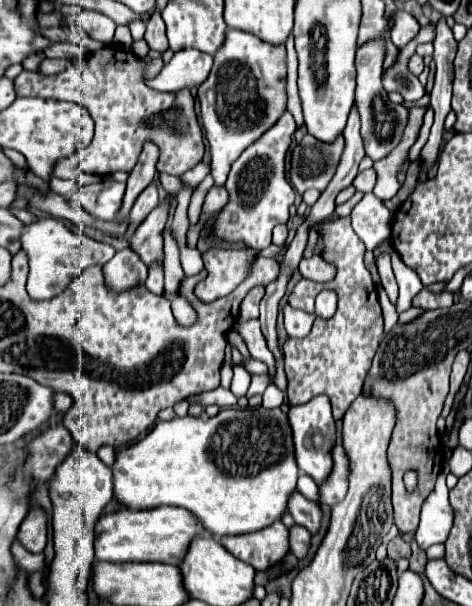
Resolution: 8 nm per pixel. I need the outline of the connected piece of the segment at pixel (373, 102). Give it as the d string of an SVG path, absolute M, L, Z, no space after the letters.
M380 40L366 42L356 52L356 100L354 106L360 114L360 134L364 138L364 150L366 156L376 160L386 158L394 146L402 140L406 122L408 122L408 110L398 104L390 104L388 92L382 86L380 74L382 74L382 62L384 62L384 44Z

